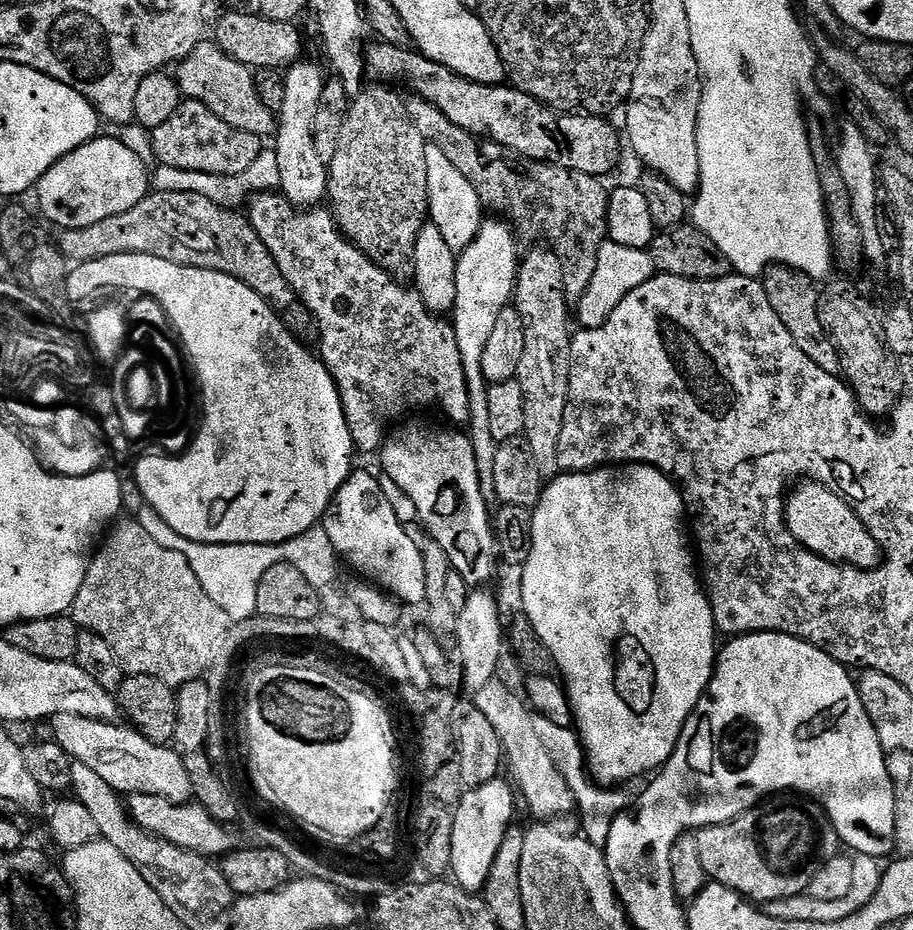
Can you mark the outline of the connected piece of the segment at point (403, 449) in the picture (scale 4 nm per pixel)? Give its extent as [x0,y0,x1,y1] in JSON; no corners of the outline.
[378,423,498,586]

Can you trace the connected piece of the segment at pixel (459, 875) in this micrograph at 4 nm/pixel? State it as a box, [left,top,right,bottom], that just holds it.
[450,778,518,894]

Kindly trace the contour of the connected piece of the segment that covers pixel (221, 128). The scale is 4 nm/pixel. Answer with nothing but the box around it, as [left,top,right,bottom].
[150,99,262,174]

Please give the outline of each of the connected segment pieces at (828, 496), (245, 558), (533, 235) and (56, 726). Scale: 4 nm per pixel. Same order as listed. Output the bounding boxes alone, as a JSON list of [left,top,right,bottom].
[[784,482,882,568],[138,506,342,621],[404,95,610,301],[50,714,193,804]]

